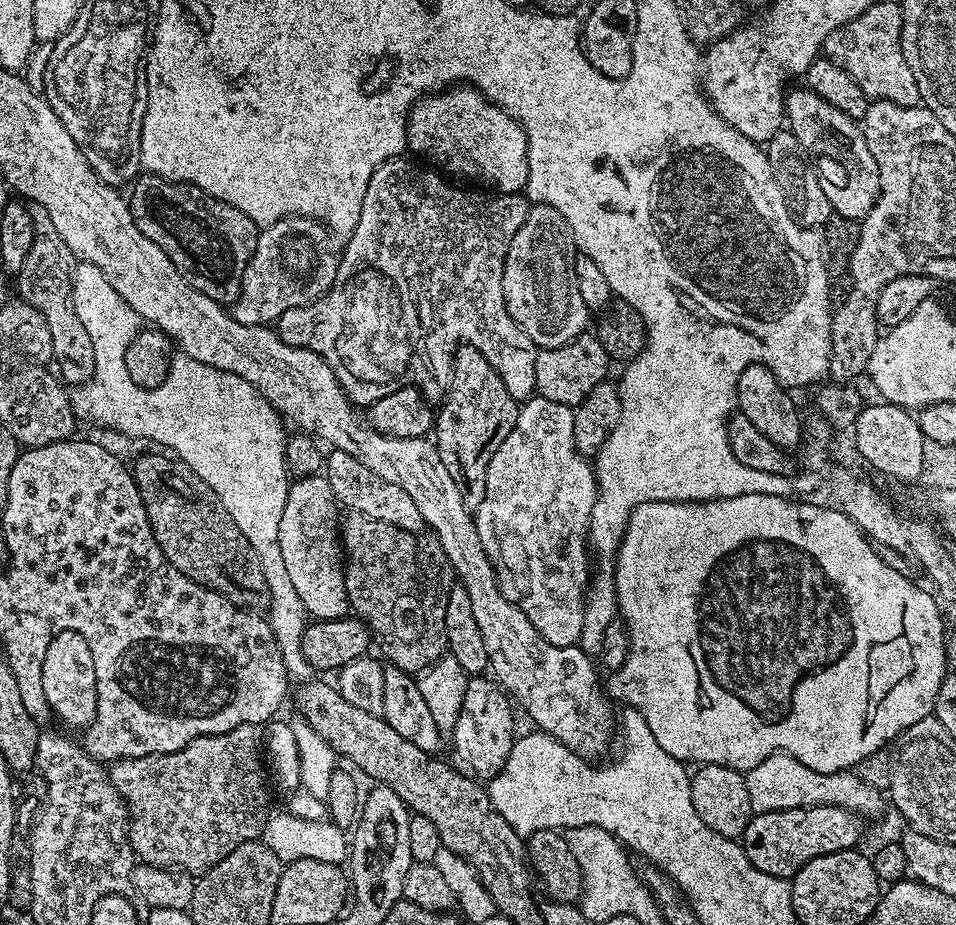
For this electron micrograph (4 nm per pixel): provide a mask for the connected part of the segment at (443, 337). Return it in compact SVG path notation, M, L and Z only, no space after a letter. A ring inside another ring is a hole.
M399 156L395 160L383 161L371 175L370 182L366 186L366 195L362 198L362 210L356 223L356 229L352 231L351 236L347 237L345 244L348 245L342 248L342 255L339 257L336 266L336 277L331 288L328 289L328 293L312 304L306 305L305 308L286 310L286 314L282 314L279 320L275 321L275 332L280 335L282 342L286 342L295 348L310 350L314 354L318 354L323 360L326 359L326 354L328 354L327 358L330 358L330 352L340 356L338 360L329 362L329 364L342 364L344 362L344 366L348 366L348 370L344 370L344 380L348 376L346 372L352 372L356 384L361 384L361 386L352 388L356 392L356 397L352 399L352 403L356 406L365 403L366 390L371 390L371 388L380 388L376 389L379 395L385 396L386 394L394 394L394 390L399 388L413 387L419 388L430 402L443 400L444 393L448 391L448 380L452 377L452 354L454 349L461 344L469 344L474 346L474 350L482 352L483 357L490 362L490 366L497 370L502 382L506 384L506 388L516 401L522 402L529 399L536 389L535 365L538 349L533 340L514 322L513 316L506 306L505 292L502 286L502 274L504 273L505 258L509 252L510 242L513 241L514 234L525 222L526 214L531 208L528 198L521 193L497 193L488 194L492 196L482 196L472 192L464 192L456 186L450 186L439 171L428 169L425 165L422 165L422 167L404 159L405 157ZM362 266L370 266L370 268L366 268L366 274L368 276L376 274L376 282L366 282L360 288L358 284L354 286L354 282L350 284L350 280L348 280L348 284L344 286L342 280L350 272L354 272L356 268L362 268Z

